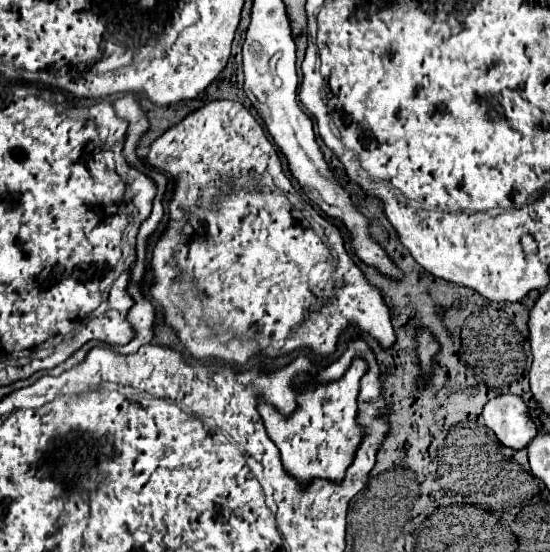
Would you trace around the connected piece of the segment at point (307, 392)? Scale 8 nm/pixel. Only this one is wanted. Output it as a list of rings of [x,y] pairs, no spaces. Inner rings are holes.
[[[356,357],[338,381],[318,383],[312,375],[298,373],[294,379],[296,409],[286,417],[268,401],[260,401],[258,411],[264,419],[264,427],[268,429],[270,439],[282,453],[284,471],[294,477],[300,487],[306,487],[312,479],[342,481],[342,477],[346,477],[346,469],[352,465],[364,439],[364,429],[356,417],[360,379],[366,369],[366,361]]]

